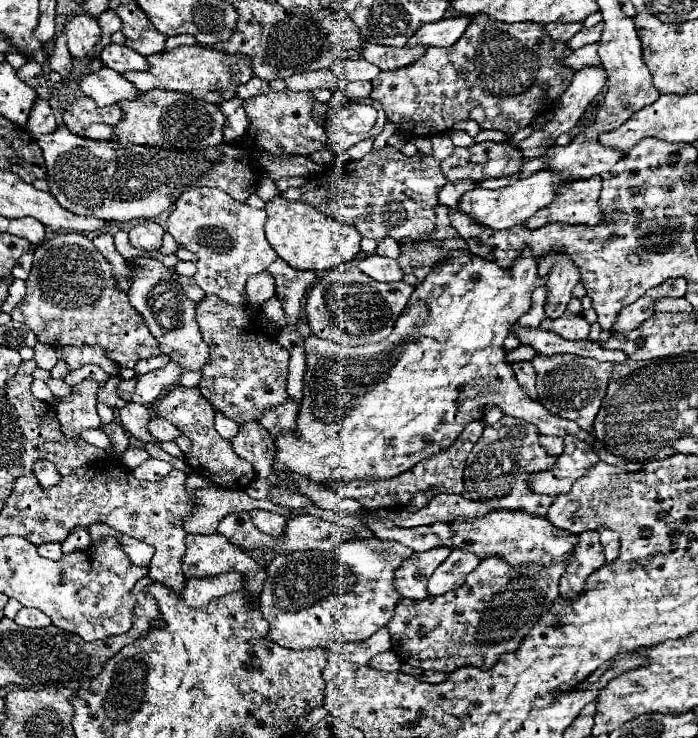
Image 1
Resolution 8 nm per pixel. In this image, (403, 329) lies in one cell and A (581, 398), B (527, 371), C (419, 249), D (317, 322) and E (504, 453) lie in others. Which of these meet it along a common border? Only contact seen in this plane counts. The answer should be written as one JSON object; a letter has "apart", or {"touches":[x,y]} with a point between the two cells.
{"A":{"touches":[565,418]},"B":{"touches":[521,387]},"C":{"touches":[440,260]},"D":{"touches":[367,343]},"E":{"touches":[524,420]}}

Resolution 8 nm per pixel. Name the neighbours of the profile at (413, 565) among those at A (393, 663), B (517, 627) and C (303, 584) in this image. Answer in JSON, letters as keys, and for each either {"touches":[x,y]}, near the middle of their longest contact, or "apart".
{"A":"apart","B":{"touches":[414,599]},"C":{"touches":[394,574]}}

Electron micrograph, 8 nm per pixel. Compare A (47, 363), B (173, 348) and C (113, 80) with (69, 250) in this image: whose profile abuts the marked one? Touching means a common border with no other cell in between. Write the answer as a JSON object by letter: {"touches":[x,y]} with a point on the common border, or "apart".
{"A":{"touches":[47,344]},"B":{"touches":[144,321]},"C":"apart"}

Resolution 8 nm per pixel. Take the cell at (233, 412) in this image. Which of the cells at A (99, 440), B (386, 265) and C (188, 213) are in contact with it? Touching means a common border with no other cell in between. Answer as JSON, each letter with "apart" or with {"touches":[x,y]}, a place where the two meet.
{"A":"apart","B":"apart","C":{"touches":[226,301]}}

